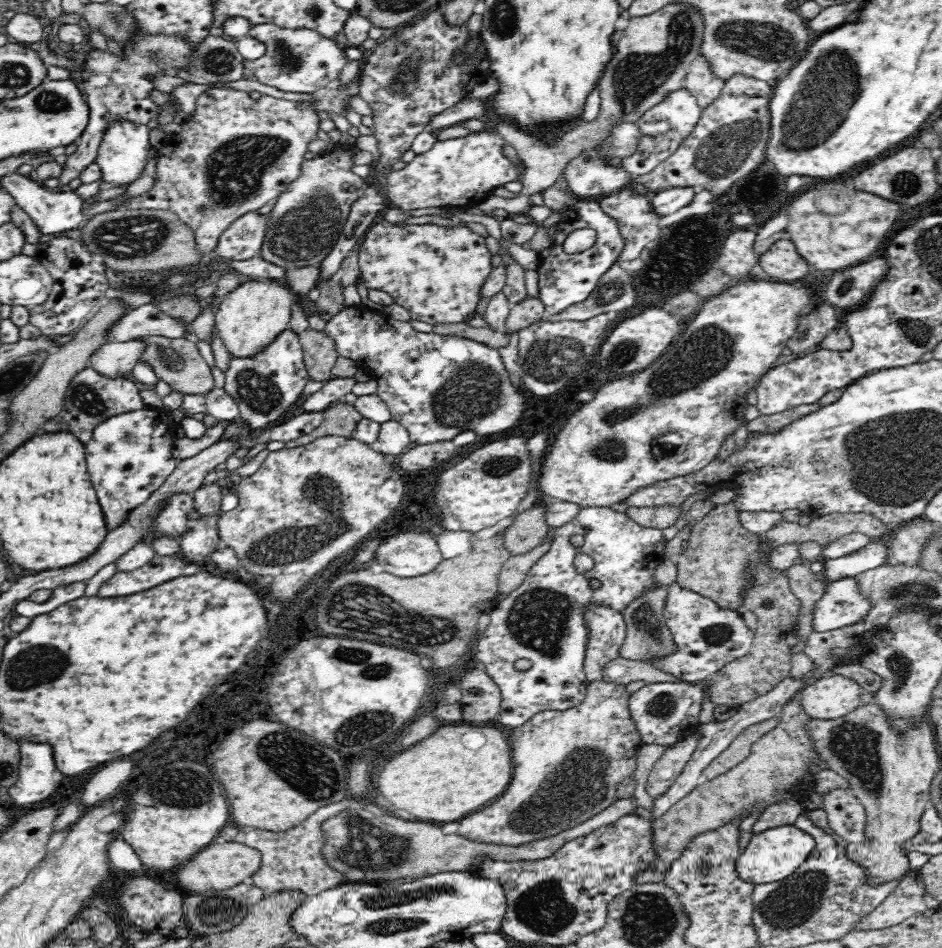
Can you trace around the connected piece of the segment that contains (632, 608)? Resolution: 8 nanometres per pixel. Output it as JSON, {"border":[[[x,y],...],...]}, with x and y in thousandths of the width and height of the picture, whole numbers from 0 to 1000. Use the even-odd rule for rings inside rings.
{"border":[[[706,590],[696,597],[694,601],[694,615],[692,622],[685,624],[673,632],[662,643],[660,650],[665,655],[663,677],[660,679],[656,691],[661,694],[688,697],[692,694],[703,694],[718,688],[718,676],[714,674],[712,665],[707,660],[704,649],[706,631],[708,630],[708,618],[719,612],[718,593]]]}

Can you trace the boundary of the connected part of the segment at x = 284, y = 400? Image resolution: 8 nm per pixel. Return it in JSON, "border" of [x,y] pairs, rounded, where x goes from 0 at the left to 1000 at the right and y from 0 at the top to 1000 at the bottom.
{"border":[[[304,346],[285,363],[278,371],[272,371],[263,378],[245,376],[243,387],[238,392],[237,410],[248,420],[255,430],[254,443],[261,446],[263,454],[289,449],[292,444],[300,443],[318,423],[321,410],[327,402],[328,392],[322,381],[322,369],[317,353]]]}

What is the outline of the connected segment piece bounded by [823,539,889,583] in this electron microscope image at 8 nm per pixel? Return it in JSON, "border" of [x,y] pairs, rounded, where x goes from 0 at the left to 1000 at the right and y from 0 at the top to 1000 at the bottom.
{"border":[[[925,569],[917,578],[911,579],[900,586],[875,590],[875,608],[880,614],[908,609],[914,603],[941,596],[943,572],[936,569]]]}

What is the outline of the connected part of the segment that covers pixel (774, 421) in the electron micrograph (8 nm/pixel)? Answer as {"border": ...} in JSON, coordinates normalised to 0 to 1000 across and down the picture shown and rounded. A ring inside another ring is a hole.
{"border":[[[856,426],[847,429],[839,430],[837,434],[812,439],[793,445],[794,455],[798,459],[811,459],[829,456],[834,449],[845,445],[851,439],[857,439],[862,435],[870,432],[870,426]]]}

